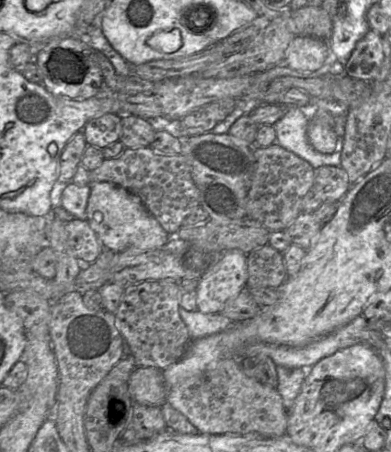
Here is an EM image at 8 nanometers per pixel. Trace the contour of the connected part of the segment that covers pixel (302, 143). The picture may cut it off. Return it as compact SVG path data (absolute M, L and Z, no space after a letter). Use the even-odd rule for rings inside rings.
M289 106L286 114L274 124L276 142L284 149L296 154L307 161L314 169L321 166L341 165L341 140L340 146L332 154L316 151L308 141L308 117L295 106Z

